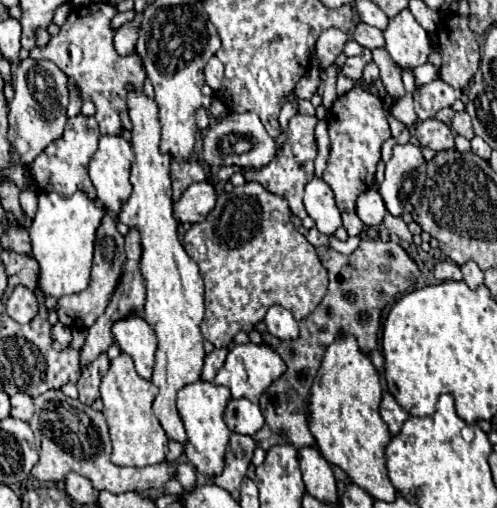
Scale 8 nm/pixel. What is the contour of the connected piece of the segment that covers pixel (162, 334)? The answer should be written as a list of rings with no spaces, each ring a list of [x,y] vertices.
[[[128,86],[128,112],[132,120],[132,150],[134,162],[130,172],[130,182],[134,186],[132,196],[124,208],[114,214],[116,222],[136,226],[142,236],[142,260],[140,270],[146,280],[146,304],[144,318],[154,328],[158,336],[158,352],[154,364],[152,382],[158,386],[158,396],[154,400],[154,414],[160,420],[166,436],[170,440],[186,442],[186,432],[176,410],[176,394],[200,380],[204,348],[200,322],[204,318],[204,284],[196,262],[186,254],[178,240],[178,222],[172,216],[172,178],[170,162],[172,156],[160,150],[160,120],[158,104],[148,98],[142,90]]]

